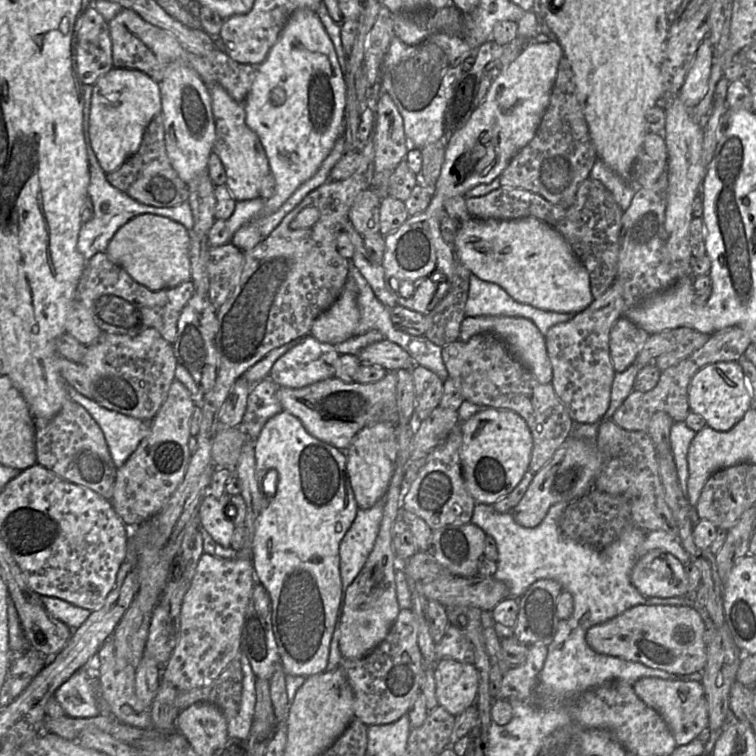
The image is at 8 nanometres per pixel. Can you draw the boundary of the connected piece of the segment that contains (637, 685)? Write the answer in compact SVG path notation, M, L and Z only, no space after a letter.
M643 677L633 684L636 695L656 710L671 729L677 745L686 745L709 726L708 707L701 682Z

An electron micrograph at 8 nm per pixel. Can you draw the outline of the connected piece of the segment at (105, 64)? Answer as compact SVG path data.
M90 7L75 23L77 77L82 85L94 85L113 68L109 24Z

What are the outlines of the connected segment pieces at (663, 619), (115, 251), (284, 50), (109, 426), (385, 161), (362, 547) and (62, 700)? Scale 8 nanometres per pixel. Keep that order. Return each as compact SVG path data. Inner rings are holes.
M640 604L590 627L586 642L598 653L639 662L671 674L685 675L702 672L706 665L704 632L705 622L693 606Z
M146 213L125 223L110 240L105 253L136 282L159 291L191 280L189 248L190 232L182 224Z
M307 8L295 10L265 60L255 66L255 77L245 99L245 123L256 133L275 180L275 192L264 201L260 217L276 212L318 170L341 135L345 117L346 84L333 43L318 14Z
M68 387L69 398L80 404L103 432L111 458L121 467L149 434L152 420L141 420L102 407L93 399Z
M381 92L375 105L374 170L393 171L407 153L403 119L387 92Z
M384 498L370 509L359 509L339 547L342 591L346 592L373 550L383 517Z
M85 668L75 672L54 693L56 701L71 718L88 719L101 714L98 680Z

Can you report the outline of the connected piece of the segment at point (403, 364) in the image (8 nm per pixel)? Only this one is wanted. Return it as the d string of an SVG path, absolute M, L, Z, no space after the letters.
M387 339L366 346L359 351L357 357L362 365L381 366L387 372L412 370L416 365L403 348Z

